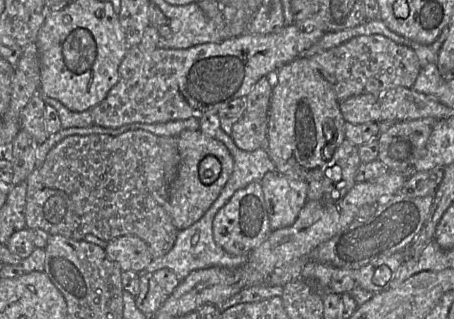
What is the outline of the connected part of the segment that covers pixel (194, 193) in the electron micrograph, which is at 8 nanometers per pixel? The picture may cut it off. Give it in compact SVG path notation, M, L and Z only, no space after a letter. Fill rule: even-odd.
M185 130L177 137L180 166L177 177L170 189L169 206L174 226L182 231L197 222L219 196L233 171L233 158L226 146L201 130ZM206 156L214 156L221 164L219 177L210 185L205 185L199 177L199 165Z

